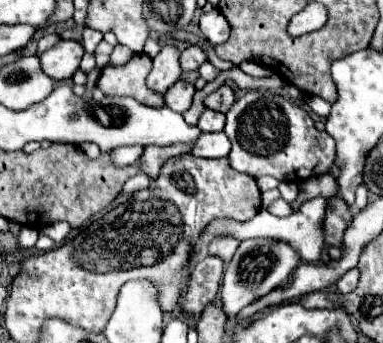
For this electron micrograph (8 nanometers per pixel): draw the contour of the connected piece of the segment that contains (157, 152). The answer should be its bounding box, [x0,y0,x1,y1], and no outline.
[137,145,191,181]

